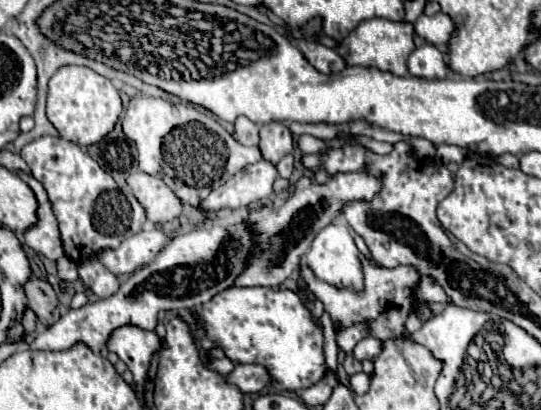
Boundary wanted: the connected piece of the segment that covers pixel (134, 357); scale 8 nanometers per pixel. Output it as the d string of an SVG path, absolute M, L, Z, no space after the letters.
M123 325L115 329L107 339L107 349L117 353L119 359L131 369L135 379L135 389L139 393L143 391L147 379L149 359L159 347L161 339L157 337L155 331L143 331L141 327L135 325Z

